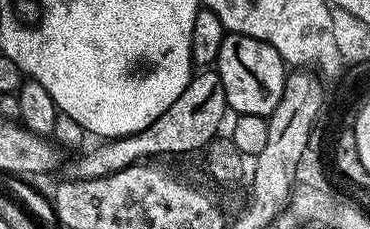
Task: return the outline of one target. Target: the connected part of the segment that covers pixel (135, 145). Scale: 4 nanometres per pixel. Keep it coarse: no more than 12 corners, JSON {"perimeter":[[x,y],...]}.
{"perimeter":[[217,70],[188,85],[148,129],[98,141],[65,178],[108,177],[157,155],[201,152],[228,115]]}

